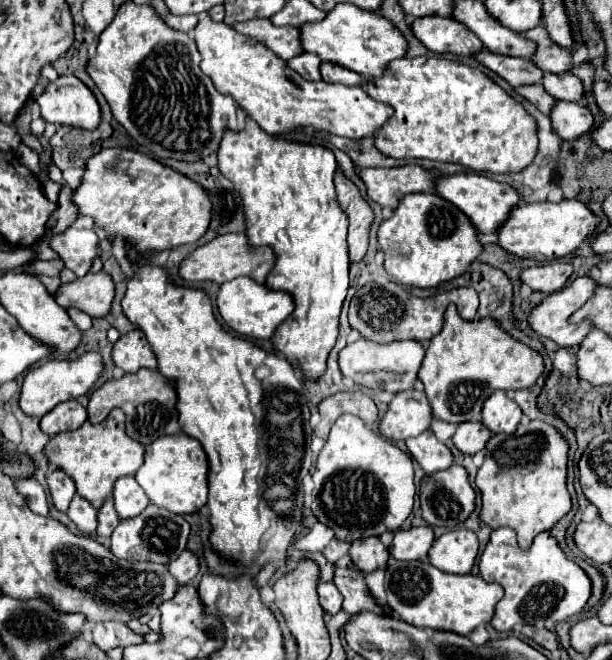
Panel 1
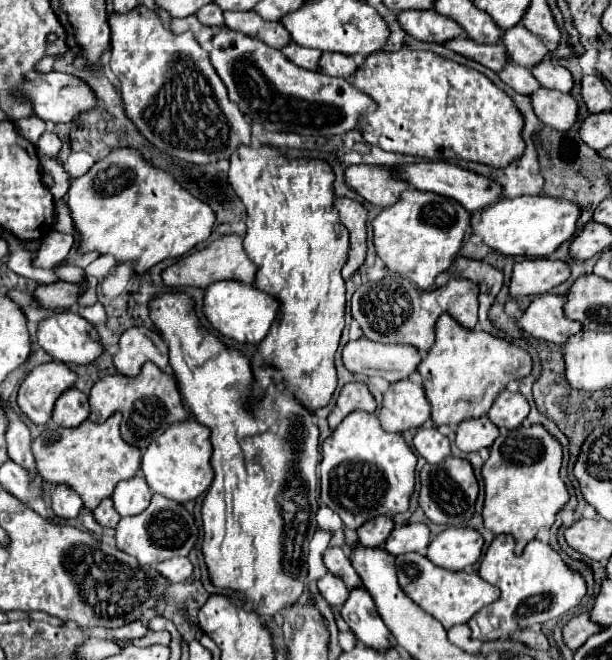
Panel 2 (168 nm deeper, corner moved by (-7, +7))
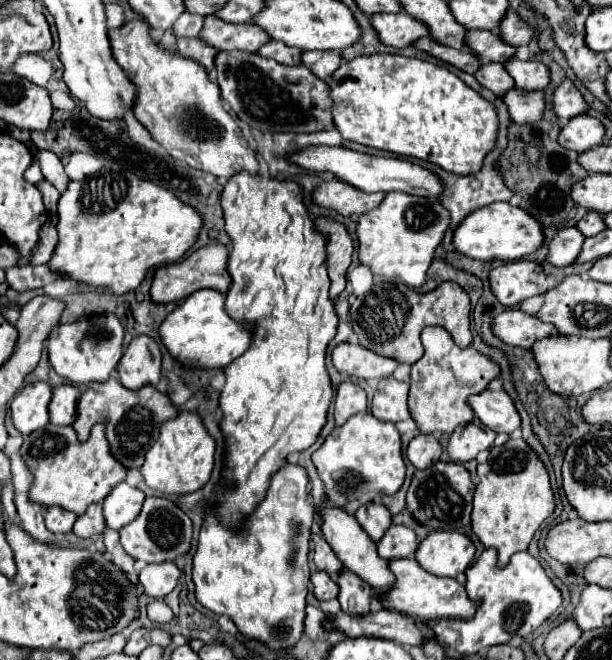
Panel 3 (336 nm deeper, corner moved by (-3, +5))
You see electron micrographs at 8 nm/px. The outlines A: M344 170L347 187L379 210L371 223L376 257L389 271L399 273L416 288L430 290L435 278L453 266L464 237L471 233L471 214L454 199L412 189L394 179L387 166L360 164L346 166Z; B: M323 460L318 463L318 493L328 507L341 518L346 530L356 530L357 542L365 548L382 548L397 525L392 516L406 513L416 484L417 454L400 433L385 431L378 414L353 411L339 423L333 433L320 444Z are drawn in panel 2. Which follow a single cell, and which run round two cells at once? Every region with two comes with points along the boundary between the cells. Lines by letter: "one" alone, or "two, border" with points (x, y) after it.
A: two, border (409, 187), (392, 204), (379, 210)
B: two, border (391, 516), (377, 515), (365, 520), (355, 529)

